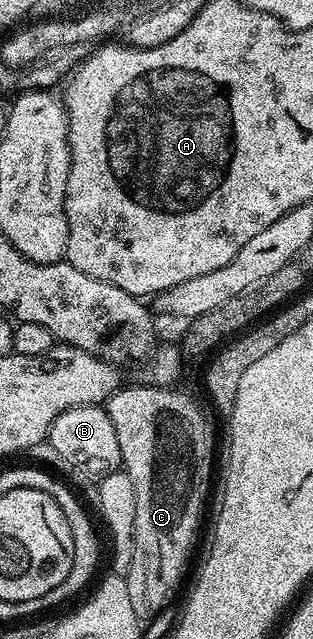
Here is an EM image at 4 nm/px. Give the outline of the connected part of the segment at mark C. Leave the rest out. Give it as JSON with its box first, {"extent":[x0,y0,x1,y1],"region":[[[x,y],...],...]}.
{"extent":[104,385,216,621],"region":[[[126,385],[119,386],[118,390],[114,392],[113,395],[110,396],[109,399],[106,400],[104,406],[106,412],[108,413],[108,417],[112,417],[112,426],[116,429],[116,437],[120,440],[120,453],[122,454],[122,467],[130,476],[132,477],[132,486],[136,488],[136,533],[134,534],[134,552],[132,553],[132,561],[130,562],[130,567],[126,572],[124,572],[124,578],[126,580],[126,584],[128,585],[128,598],[132,601],[132,609],[136,609],[136,613],[138,614],[139,620],[146,621],[146,619],[150,619],[153,615],[158,615],[162,610],[165,609],[166,606],[169,605],[170,602],[174,599],[174,594],[178,591],[178,586],[182,583],[182,578],[186,575],[186,570],[190,567],[190,554],[194,551],[194,542],[198,539],[198,526],[202,523],[202,510],[206,507],[206,494],[210,491],[210,466],[214,463],[214,447],[216,451],[216,443],[214,445],[213,441],[210,440],[210,431],[206,428],[206,419],[202,416],[202,411],[197,407],[196,404],[193,403],[192,400],[189,399],[188,396],[185,395],[182,391],[174,391],[175,389],[171,389],[170,387],[156,387],[153,385],[145,385],[146,387],[126,387]]]}

